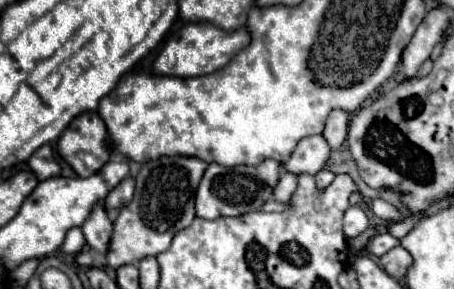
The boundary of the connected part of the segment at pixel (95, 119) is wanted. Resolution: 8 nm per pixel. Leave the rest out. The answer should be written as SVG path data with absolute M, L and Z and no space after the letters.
M93 111L77 115L59 137L57 153L61 153L79 177L99 171L111 157L103 119Z

